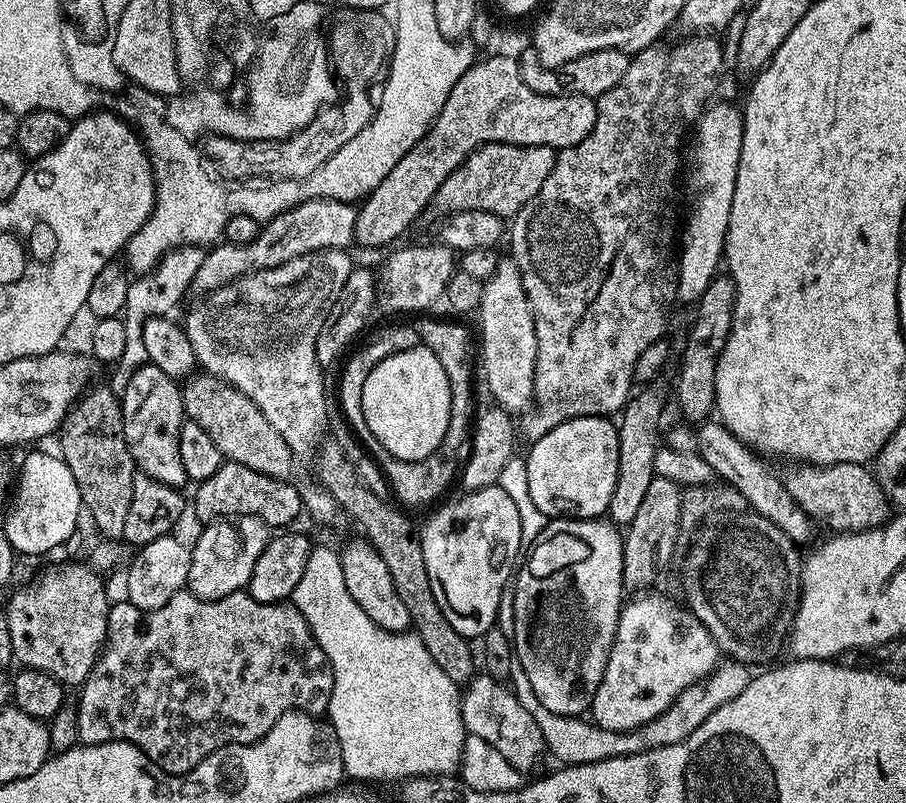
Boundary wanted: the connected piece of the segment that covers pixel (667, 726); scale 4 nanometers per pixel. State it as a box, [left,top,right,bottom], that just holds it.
[510,662,750,766]

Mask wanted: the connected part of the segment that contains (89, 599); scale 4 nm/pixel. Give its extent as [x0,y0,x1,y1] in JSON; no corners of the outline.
[6,564,110,686]

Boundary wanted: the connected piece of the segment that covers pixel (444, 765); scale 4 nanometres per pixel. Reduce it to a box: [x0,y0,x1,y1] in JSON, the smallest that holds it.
[290,543,466,782]

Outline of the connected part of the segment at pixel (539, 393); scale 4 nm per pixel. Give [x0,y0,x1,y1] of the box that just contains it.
[510,34,724,441]

